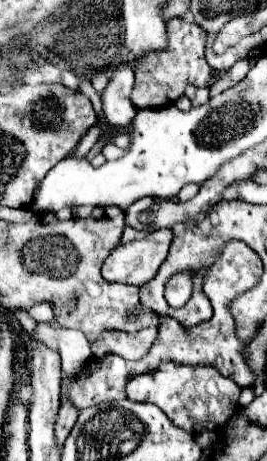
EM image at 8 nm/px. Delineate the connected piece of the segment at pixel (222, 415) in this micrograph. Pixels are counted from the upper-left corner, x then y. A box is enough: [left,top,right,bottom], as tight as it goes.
[127,361,239,433]

